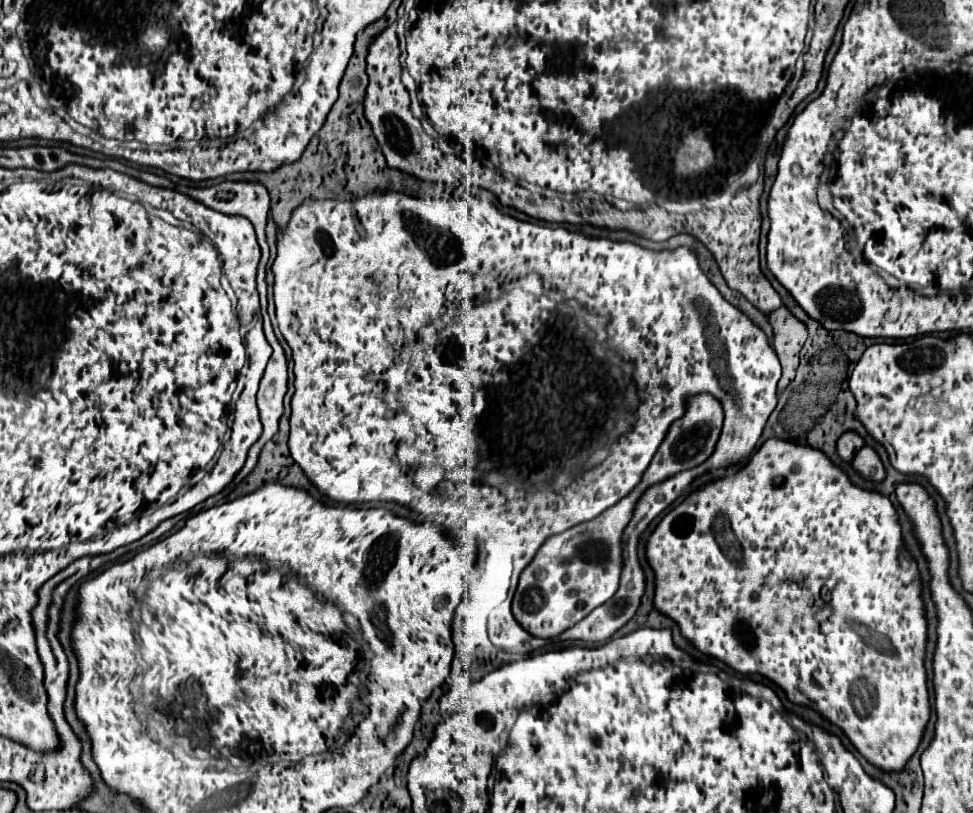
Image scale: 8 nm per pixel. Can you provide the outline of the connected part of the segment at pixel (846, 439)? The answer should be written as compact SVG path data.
M846 432L846 434L842 434L842 438L838 440L838 456L840 456L842 460L852 460L862 446L864 446L862 436L858 436L856 432Z

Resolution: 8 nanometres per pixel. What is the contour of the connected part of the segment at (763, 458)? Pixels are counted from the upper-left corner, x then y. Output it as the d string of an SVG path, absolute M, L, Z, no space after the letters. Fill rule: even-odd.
M780 438L766 440L748 460L746 466L742 466L736 474L724 476L720 480L706 482L698 490L690 492L682 504L678 504L674 510L670 510L652 530L648 542L646 542L646 560L650 568L654 570L654 608L672 618L680 634L702 654L712 656L732 670L740 674L760 674L774 684L778 684L790 702L808 706L816 710L820 716L824 716L828 722L838 726L848 740L854 744L854 748L876 768L884 772L898 772L904 770L912 754L918 750L926 724L930 720L930 700L928 700L928 686L926 686L926 668L924 668L924 656L926 656L926 638L928 638L928 622L924 616L924 600L922 600L922 582L918 576L918 568L912 560L912 572L904 572L900 566L900 556L912 560L910 552L904 546L902 538L902 526L898 520L898 512L892 506L892 502L872 490L862 490L854 486L848 478L848 474L830 462L830 458L812 446L806 444L794 444ZM800 576L802 582L794 582L794 578ZM830 576L838 578L838 584L830 590L826 586L826 580ZM830 602L836 612L826 622L816 622L814 612L820 610L820 604Z

